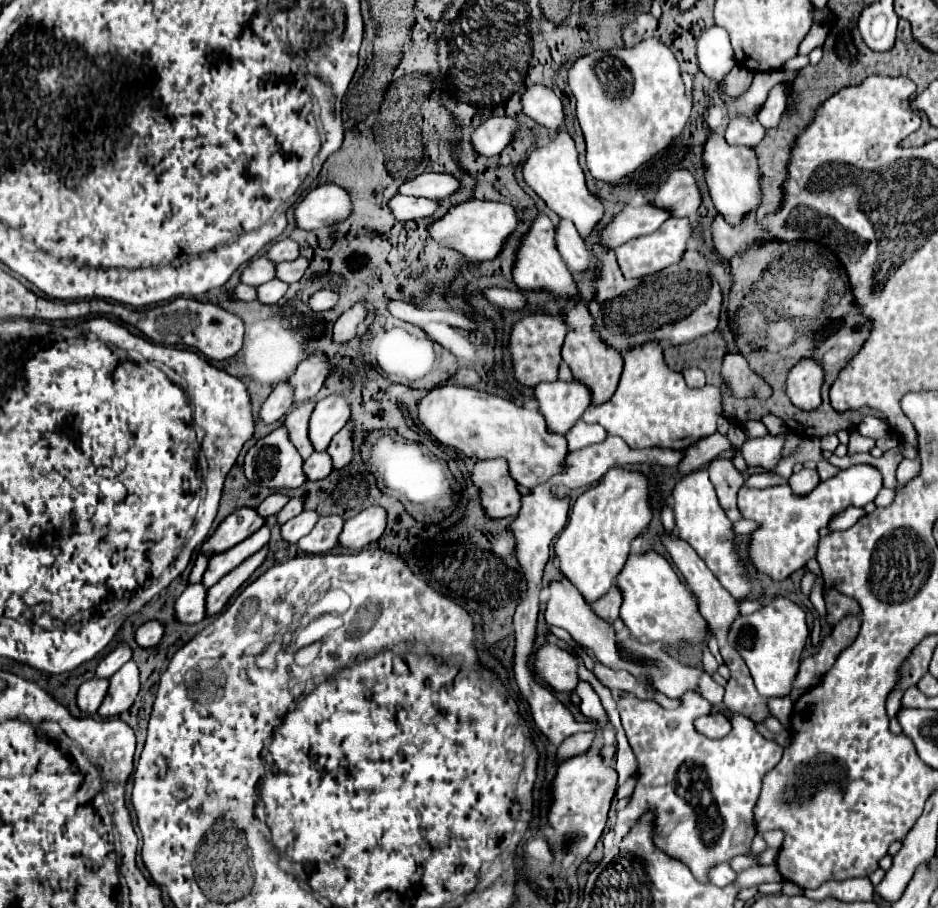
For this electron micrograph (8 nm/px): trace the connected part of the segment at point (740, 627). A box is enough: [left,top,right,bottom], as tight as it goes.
[730,597,810,699]

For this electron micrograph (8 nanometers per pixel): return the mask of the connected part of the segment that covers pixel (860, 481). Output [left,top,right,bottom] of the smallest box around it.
[738,465,882,581]

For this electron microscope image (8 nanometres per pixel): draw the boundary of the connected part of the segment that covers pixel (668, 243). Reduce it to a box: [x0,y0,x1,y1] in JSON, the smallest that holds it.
[614,217,692,279]

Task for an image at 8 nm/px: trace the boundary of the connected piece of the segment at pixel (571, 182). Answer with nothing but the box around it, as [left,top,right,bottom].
[522,127,604,237]

